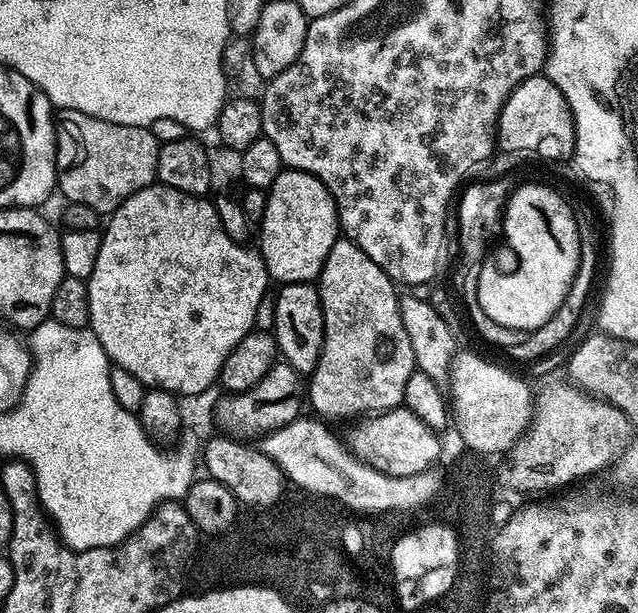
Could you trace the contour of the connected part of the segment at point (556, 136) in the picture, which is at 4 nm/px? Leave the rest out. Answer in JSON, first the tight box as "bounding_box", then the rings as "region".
{"bounding_box":[496,75,576,161],"region":[[[546,75],[527,77],[506,99],[496,123],[496,139],[505,153],[537,153],[548,161],[571,158],[576,151],[576,124],[564,93]]]}

